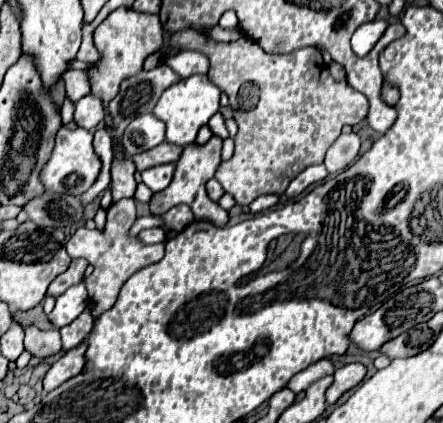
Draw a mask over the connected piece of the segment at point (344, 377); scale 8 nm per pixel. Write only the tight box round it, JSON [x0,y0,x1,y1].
[326,363,366,405]

